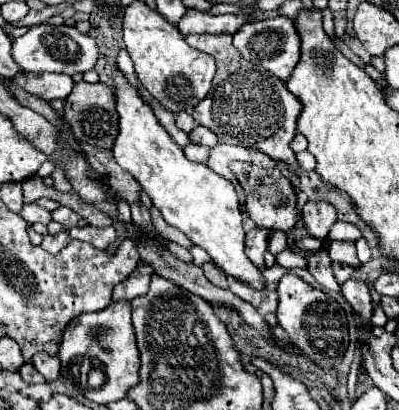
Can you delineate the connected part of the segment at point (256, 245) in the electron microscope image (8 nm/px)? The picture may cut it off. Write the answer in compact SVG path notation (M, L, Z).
M256 228L256 230L250 230L250 232L246 234L246 256L248 256L260 270L266 268L262 256L264 256L264 252L266 252L266 248L268 248L268 244L266 244L268 234L270 234L270 230L264 230L264 228Z

